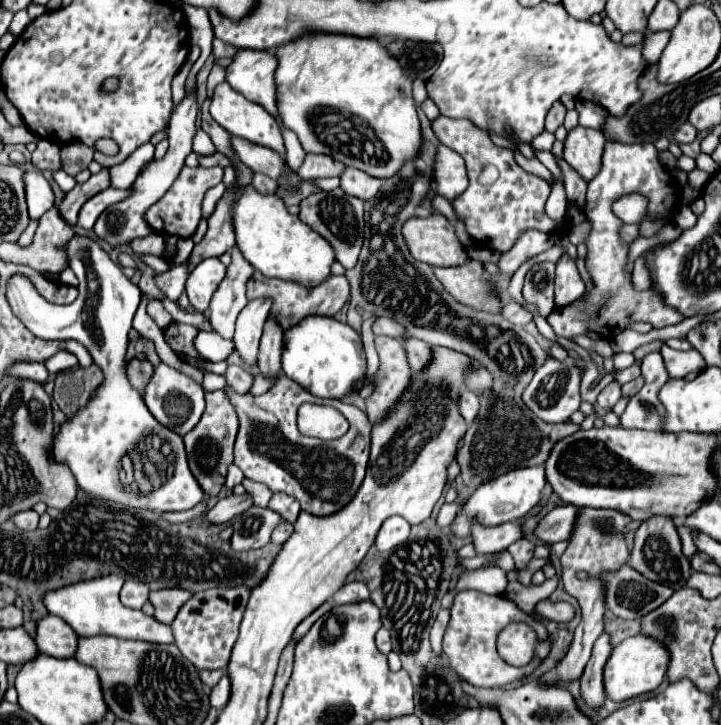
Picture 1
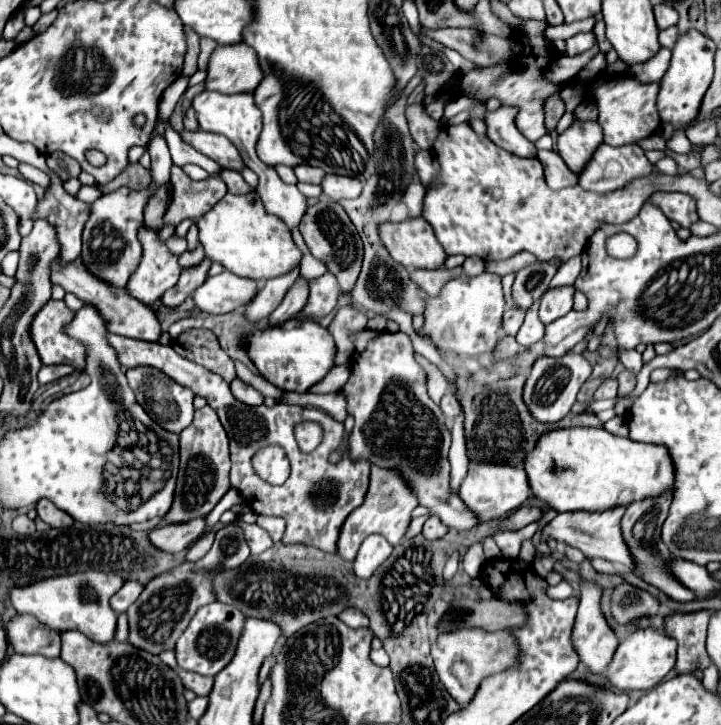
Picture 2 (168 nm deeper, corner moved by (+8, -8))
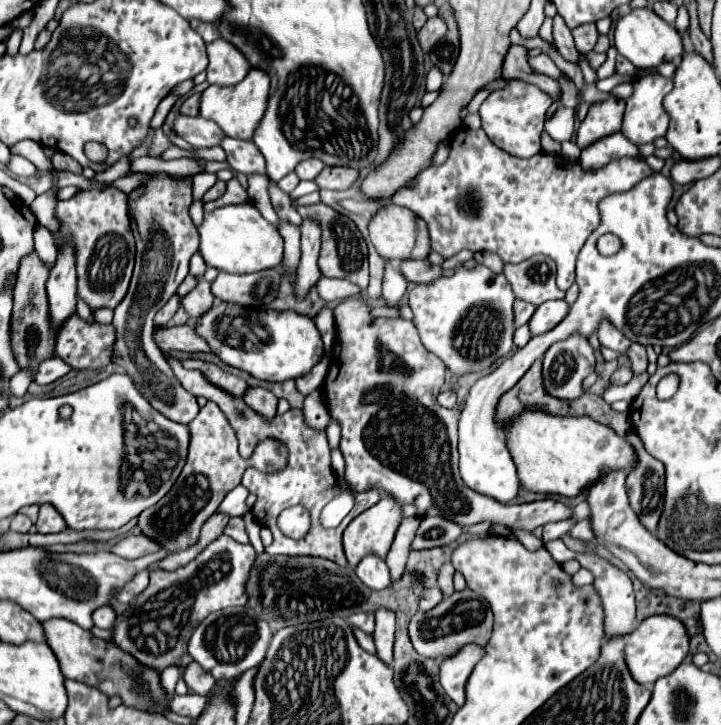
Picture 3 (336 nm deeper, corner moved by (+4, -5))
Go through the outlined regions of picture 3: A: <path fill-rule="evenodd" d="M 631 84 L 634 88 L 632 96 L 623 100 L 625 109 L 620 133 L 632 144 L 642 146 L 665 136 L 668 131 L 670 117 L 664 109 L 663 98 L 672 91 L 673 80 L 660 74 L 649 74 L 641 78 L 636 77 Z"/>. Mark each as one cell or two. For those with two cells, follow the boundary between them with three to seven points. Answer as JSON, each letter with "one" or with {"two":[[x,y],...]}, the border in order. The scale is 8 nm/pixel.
{"A":"one"}

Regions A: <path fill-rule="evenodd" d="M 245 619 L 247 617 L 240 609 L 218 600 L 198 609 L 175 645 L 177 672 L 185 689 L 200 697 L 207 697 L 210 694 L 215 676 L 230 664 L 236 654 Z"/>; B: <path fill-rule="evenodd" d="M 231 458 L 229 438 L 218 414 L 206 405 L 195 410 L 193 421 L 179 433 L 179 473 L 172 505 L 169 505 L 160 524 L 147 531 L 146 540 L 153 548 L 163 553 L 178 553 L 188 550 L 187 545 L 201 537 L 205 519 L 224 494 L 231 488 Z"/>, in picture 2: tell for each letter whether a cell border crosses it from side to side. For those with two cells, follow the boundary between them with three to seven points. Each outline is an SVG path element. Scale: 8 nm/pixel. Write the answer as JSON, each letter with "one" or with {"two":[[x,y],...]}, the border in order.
{"A":{"two":[[178,669],[181,668],[204,675],[211,675],[214,678]]},"B":{"two":[[202,518],[188,520],[185,523],[162,521]]}}

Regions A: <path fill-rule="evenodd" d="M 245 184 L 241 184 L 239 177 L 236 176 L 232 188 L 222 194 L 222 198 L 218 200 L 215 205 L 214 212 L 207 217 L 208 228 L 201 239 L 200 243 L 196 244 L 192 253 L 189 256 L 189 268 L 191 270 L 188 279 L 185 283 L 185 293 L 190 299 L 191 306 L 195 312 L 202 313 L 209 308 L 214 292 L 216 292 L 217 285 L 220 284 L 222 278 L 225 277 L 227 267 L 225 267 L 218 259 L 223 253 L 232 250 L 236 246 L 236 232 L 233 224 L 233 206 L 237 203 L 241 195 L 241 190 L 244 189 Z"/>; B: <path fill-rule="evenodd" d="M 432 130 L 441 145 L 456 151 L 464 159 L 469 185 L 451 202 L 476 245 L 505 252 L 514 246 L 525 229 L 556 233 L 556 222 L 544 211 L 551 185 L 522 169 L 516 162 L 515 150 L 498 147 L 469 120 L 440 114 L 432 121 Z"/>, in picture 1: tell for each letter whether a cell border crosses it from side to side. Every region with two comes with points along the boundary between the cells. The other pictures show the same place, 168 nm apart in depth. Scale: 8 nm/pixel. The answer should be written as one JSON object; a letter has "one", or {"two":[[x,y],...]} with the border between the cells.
{"A":{"two":[[217,258],[203,258],[190,269]]},"B":"one"}

